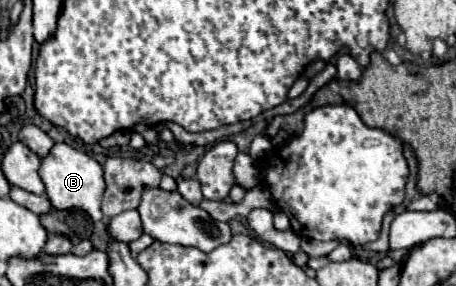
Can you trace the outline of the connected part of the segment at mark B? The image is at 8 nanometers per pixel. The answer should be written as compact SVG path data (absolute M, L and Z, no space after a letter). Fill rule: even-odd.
M55 143L51 151L41 159L39 177L49 189L47 197L53 207L59 207L59 209L75 207L75 209L87 211L93 221L103 219L103 213L99 211L99 195L103 193L103 167L87 153L67 143Z

